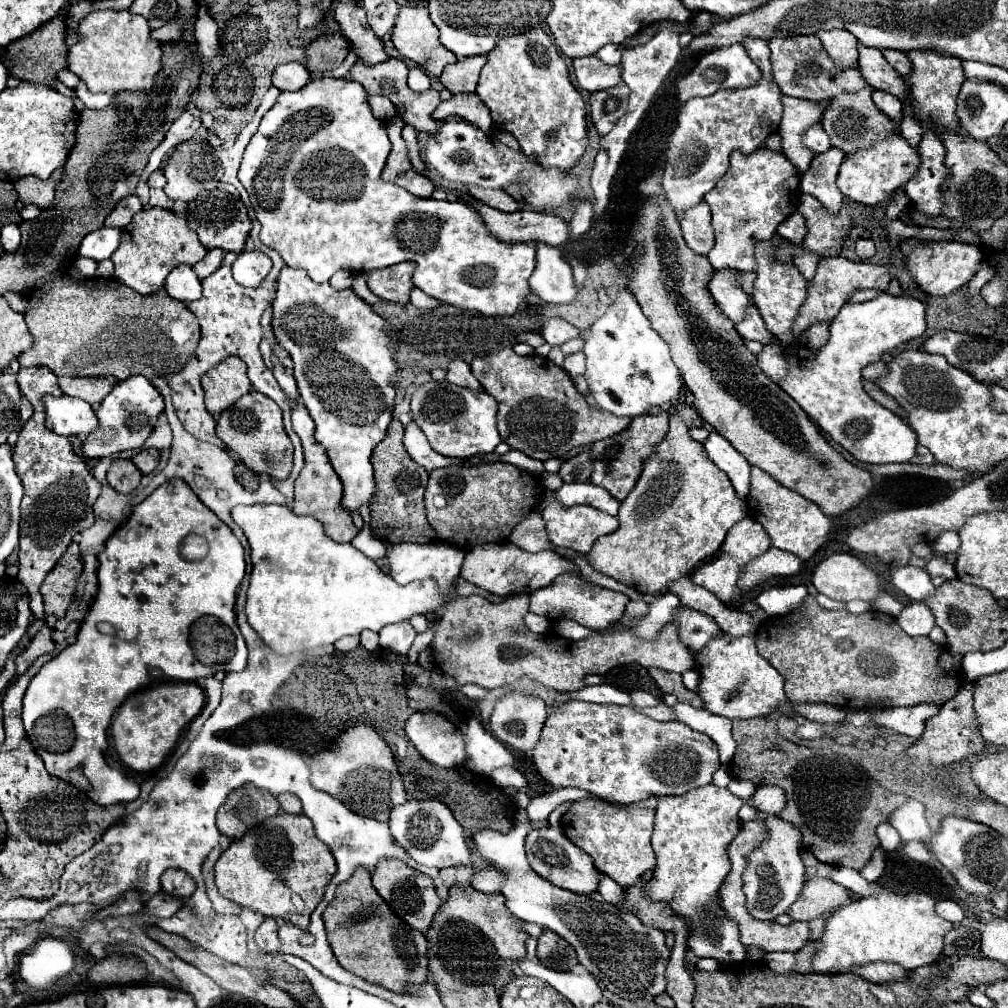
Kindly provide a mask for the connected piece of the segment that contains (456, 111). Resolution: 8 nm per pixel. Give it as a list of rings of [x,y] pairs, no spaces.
[[[457,94],[451,100],[441,102],[433,112],[433,118],[445,120],[447,116],[461,116],[463,120],[471,122],[473,126],[481,128],[487,134],[493,130],[489,110],[483,106],[483,100],[477,94]]]

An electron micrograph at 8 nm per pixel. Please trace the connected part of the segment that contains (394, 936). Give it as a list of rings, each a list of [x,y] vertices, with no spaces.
[[[365,868],[355,870],[347,882],[337,886],[333,902],[323,912],[323,922],[337,962],[351,974],[399,994],[403,994],[407,986],[419,988],[427,982],[429,960],[425,936],[411,930],[391,912],[373,888],[371,874]]]

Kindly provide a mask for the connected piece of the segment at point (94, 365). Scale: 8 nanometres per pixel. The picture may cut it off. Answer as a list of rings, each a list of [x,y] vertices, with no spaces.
[[[59,276],[51,282],[47,282],[47,286],[35,290],[29,294],[29,308],[25,312],[25,322],[27,326],[31,328],[31,334],[35,338],[35,346],[31,350],[27,350],[27,354],[23,354],[23,358],[17,358],[21,366],[47,366],[55,376],[115,376],[117,380],[125,380],[133,374],[141,374],[141,376],[147,376],[147,378],[153,378],[153,376],[167,376],[167,374],[175,374],[179,372],[187,360],[195,354],[195,348],[199,344],[199,338],[201,338],[201,326],[199,326],[199,320],[197,316],[183,304],[183,302],[175,302],[165,290],[157,290],[155,294],[139,294],[127,286],[123,286],[121,282],[117,282],[115,278],[99,278],[99,276],[93,276],[93,278],[87,278],[85,282],[77,282],[75,278],[71,276]]]

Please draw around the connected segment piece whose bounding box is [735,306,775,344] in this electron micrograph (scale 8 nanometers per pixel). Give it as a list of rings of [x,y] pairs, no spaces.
[[[751,306],[751,314],[747,314],[747,318],[743,322],[739,322],[737,332],[745,338],[745,340],[757,340],[761,344],[773,344],[775,336],[767,330],[761,314],[755,310],[755,306]]]

